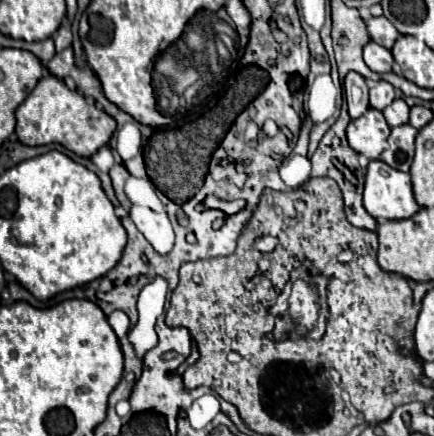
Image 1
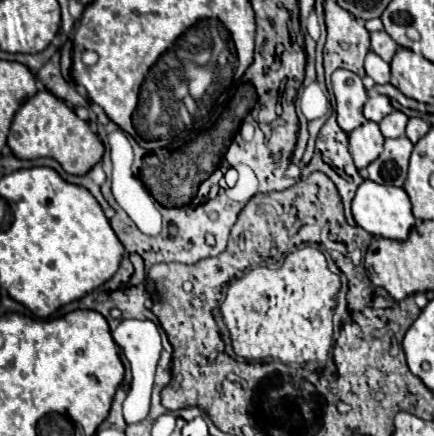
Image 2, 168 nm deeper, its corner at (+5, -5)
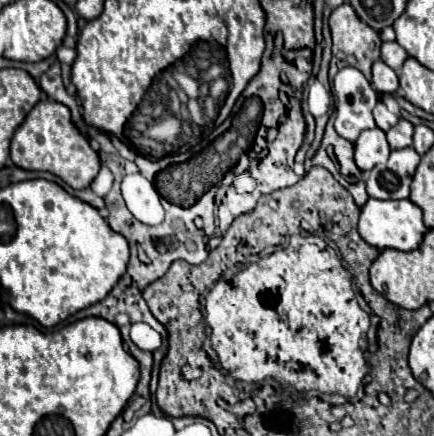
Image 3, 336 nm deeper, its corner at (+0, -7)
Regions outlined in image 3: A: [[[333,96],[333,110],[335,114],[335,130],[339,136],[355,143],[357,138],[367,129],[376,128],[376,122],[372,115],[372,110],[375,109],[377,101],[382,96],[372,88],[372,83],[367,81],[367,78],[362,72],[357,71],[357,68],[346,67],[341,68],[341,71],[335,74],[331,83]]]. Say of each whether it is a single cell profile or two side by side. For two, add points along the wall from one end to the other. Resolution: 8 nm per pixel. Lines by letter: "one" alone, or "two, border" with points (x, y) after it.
A: one

